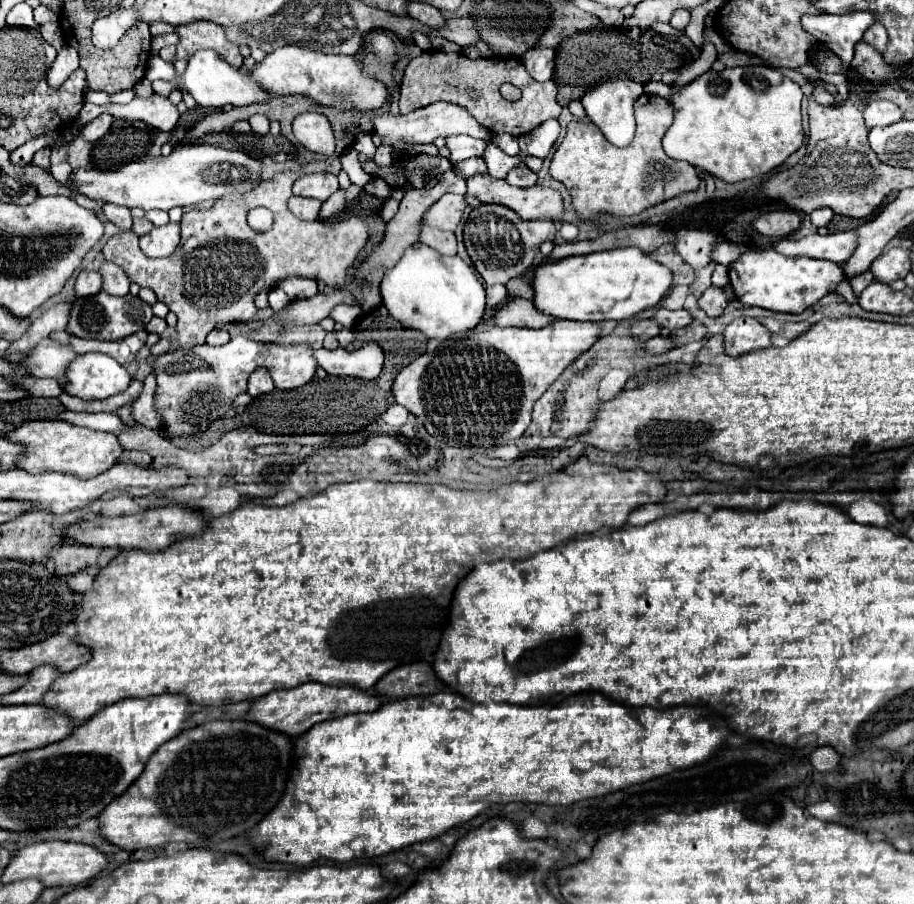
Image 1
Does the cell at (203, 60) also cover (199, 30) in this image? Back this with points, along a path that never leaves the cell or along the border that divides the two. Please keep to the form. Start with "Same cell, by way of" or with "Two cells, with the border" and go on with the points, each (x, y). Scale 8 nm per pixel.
Two cells, with the border (188, 62), (196, 51), (214, 50), (216, 53), (219, 53), (219, 56), (229, 61), (230, 65), (237, 68), (243, 66)

